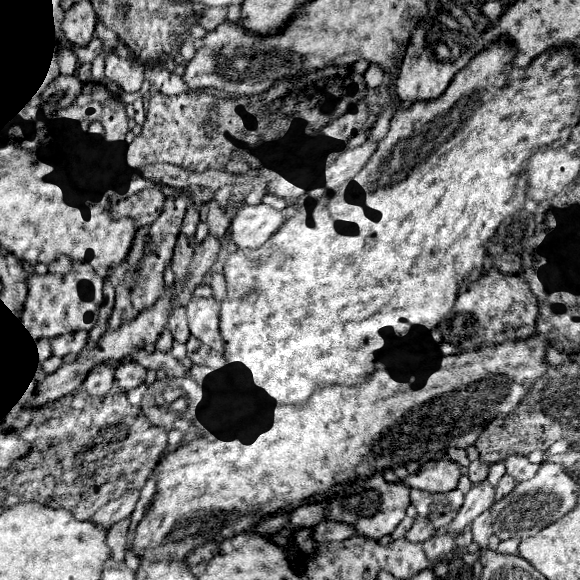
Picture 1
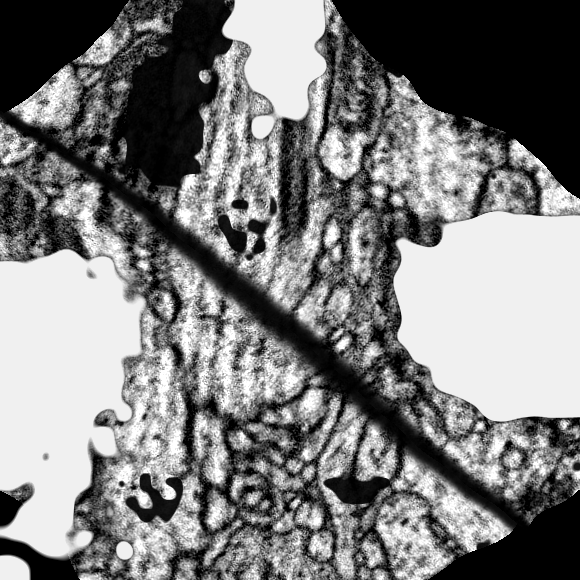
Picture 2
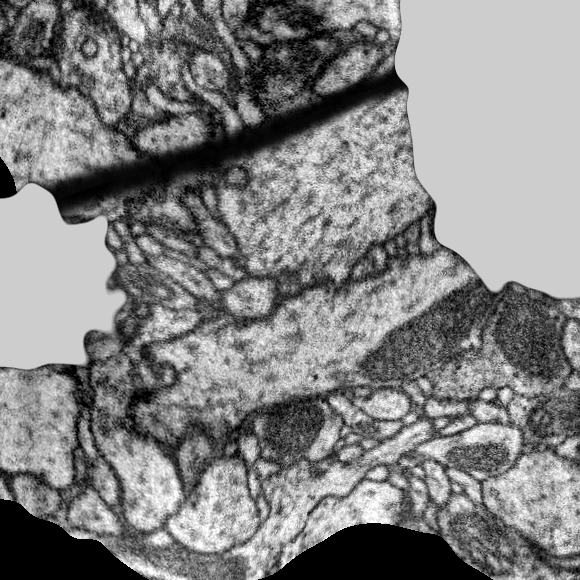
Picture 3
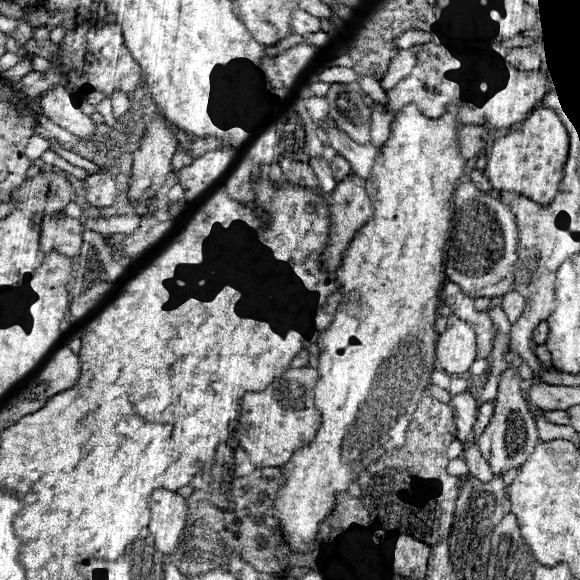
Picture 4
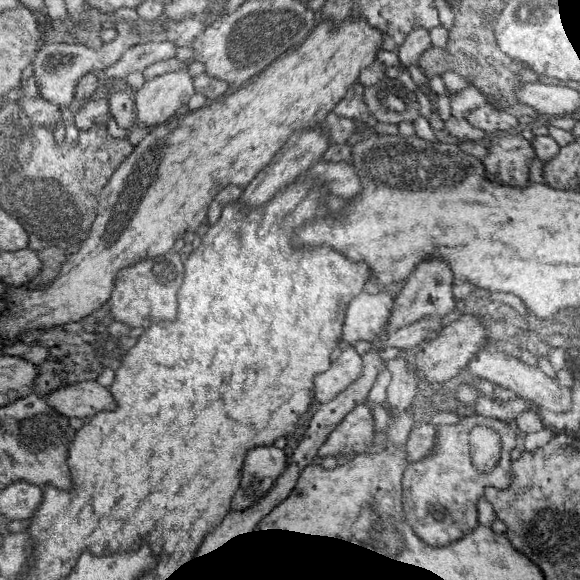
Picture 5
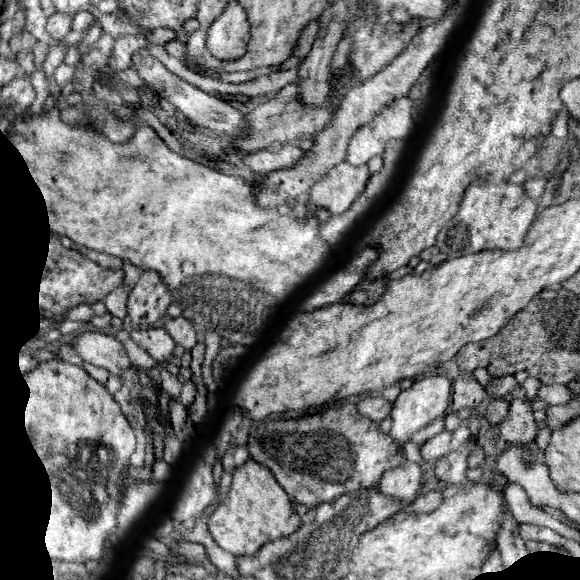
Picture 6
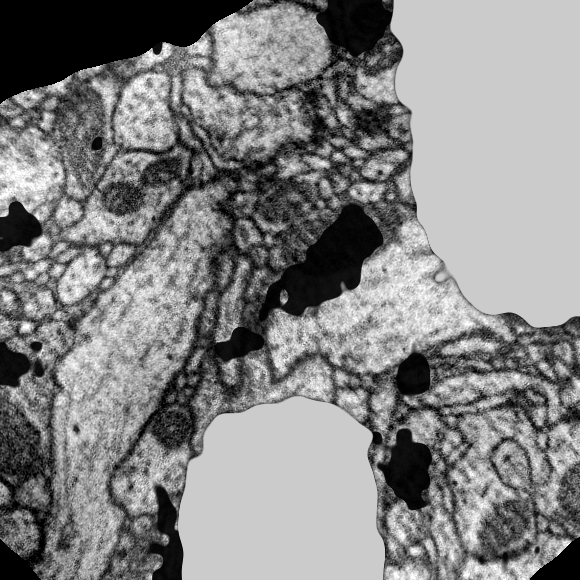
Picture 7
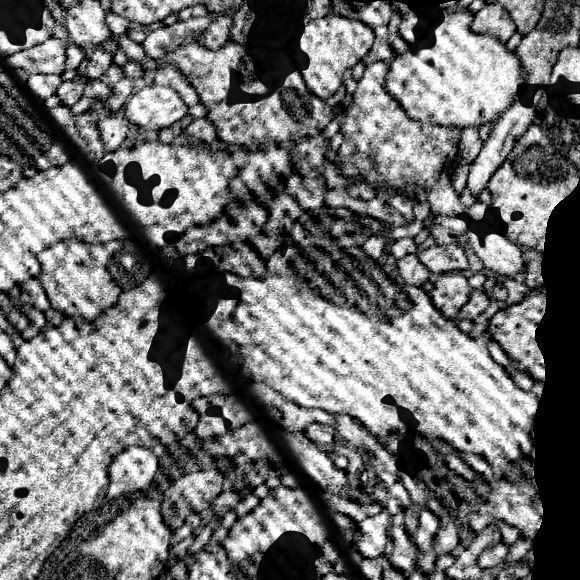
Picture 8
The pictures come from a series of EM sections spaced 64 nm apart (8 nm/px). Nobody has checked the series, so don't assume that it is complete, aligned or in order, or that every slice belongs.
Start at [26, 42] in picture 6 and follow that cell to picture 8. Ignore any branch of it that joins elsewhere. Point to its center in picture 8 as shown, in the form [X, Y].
[519, 548]

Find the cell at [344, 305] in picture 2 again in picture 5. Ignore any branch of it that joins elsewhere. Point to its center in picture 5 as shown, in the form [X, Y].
[344, 369]

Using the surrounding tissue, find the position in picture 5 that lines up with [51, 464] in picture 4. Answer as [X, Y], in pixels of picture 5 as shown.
[174, 500]

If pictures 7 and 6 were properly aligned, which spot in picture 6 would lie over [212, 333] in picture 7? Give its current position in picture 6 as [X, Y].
[364, 282]

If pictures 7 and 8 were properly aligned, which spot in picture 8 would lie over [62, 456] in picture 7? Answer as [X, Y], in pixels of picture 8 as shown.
[53, 182]

